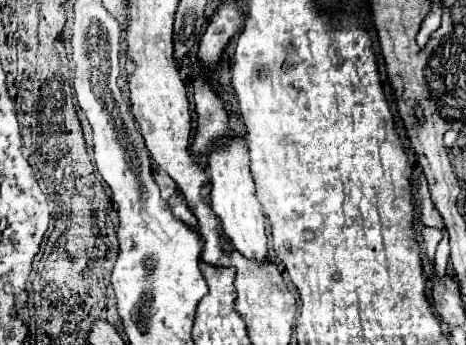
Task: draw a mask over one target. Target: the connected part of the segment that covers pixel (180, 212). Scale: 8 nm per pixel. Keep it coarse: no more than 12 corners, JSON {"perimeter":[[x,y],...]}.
{"perimeter":[[181,194],[169,200],[171,212],[197,230],[197,220]]}

